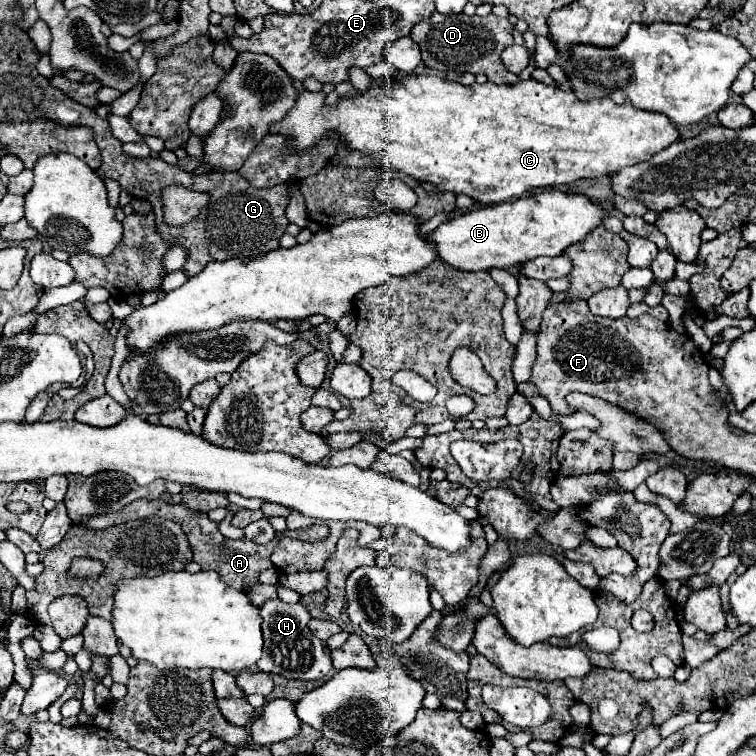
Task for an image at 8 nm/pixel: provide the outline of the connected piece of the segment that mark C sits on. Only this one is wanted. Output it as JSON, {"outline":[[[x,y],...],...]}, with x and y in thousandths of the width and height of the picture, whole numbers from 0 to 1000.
{"outline":[[[538,99],[528,107],[520,110],[520,118],[507,118],[507,115],[491,115],[485,120],[480,120],[480,126],[470,128],[470,131],[451,131],[443,142],[427,142],[427,123],[411,123],[411,120],[398,120],[396,131],[390,136],[390,142],[380,149],[380,155],[372,163],[364,163],[358,168],[358,176],[374,176],[374,179],[385,179],[385,194],[388,197],[406,197],[411,192],[417,192],[430,176],[433,171],[440,171],[443,176],[448,176],[448,184],[462,194],[462,197],[475,197],[483,200],[488,205],[496,208],[496,213],[501,213],[509,224],[520,224],[520,226],[533,226],[544,234],[549,234],[552,239],[570,239],[581,253],[599,253],[599,255],[615,255],[623,263],[634,266],[636,271],[652,271],[652,269],[668,269],[676,263],[687,263],[692,255],[697,255],[700,250],[708,247],[737,247],[737,245],[747,245],[747,242],[758,242],[763,237],[771,234],[798,234],[798,231],[811,231],[813,226],[821,226],[829,218],[840,218],[845,213],[856,213],[861,210],[861,205],[872,202],[874,197],[885,194],[890,187],[896,187],[898,173],[896,168],[890,168],[890,163],[882,157],[882,152],[872,152],[872,149],[861,149],[861,147],[848,147],[843,142],[837,142],[835,136],[811,136],[803,128],[795,131],[776,131],[776,134],[766,134],[761,120],[753,118],[742,118],[739,112],[721,112],[716,107],[708,107],[705,102],[700,102],[697,107],[684,107],[679,112],[657,112],[649,107],[642,110],[626,110],[626,112],[610,112],[610,110],[599,110],[575,99]]]}

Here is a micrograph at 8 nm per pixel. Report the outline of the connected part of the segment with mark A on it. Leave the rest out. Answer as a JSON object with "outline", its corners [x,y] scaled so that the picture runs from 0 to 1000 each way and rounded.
{"outline":[[[179,663],[173,668],[168,668],[163,676],[155,676],[155,679],[142,679],[142,681],[128,681],[128,684],[120,684],[120,687],[110,687],[107,692],[118,700],[136,700],[136,697],[147,697],[147,694],[155,694],[155,692],[165,692],[165,689],[176,689],[176,687],[189,687],[189,684],[216,684],[216,687],[226,687],[226,689],[234,689],[242,700],[242,705],[247,708],[247,716],[253,721],[253,729],[255,729],[255,742],[261,742],[266,747],[269,755],[287,755],[292,761],[292,766],[311,776],[311,779],[321,779],[321,782],[332,782],[335,774],[343,774],[343,761],[351,755],[351,753],[358,753],[361,745],[358,745],[358,731],[361,731],[361,716],[351,718],[351,721],[343,721],[327,710],[316,713],[316,716],[306,716],[300,710],[295,710],[290,705],[290,692],[287,689],[279,689],[274,679],[263,679],[263,676],[255,676],[255,673],[247,673],[242,668],[221,668],[221,665],[213,665],[213,663]]]}

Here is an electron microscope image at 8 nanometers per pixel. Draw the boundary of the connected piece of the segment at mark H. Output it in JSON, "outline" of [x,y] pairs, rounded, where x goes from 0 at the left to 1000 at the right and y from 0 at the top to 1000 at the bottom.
{"outline":[[[369,792],[353,795],[345,803],[345,816],[348,816],[348,866],[340,877],[343,888],[348,890],[366,890],[380,898],[427,898],[438,888],[438,869],[435,869],[435,856],[425,845],[417,845],[417,840],[409,835],[406,824],[411,819],[406,800],[401,798],[388,798],[380,800]]]}

